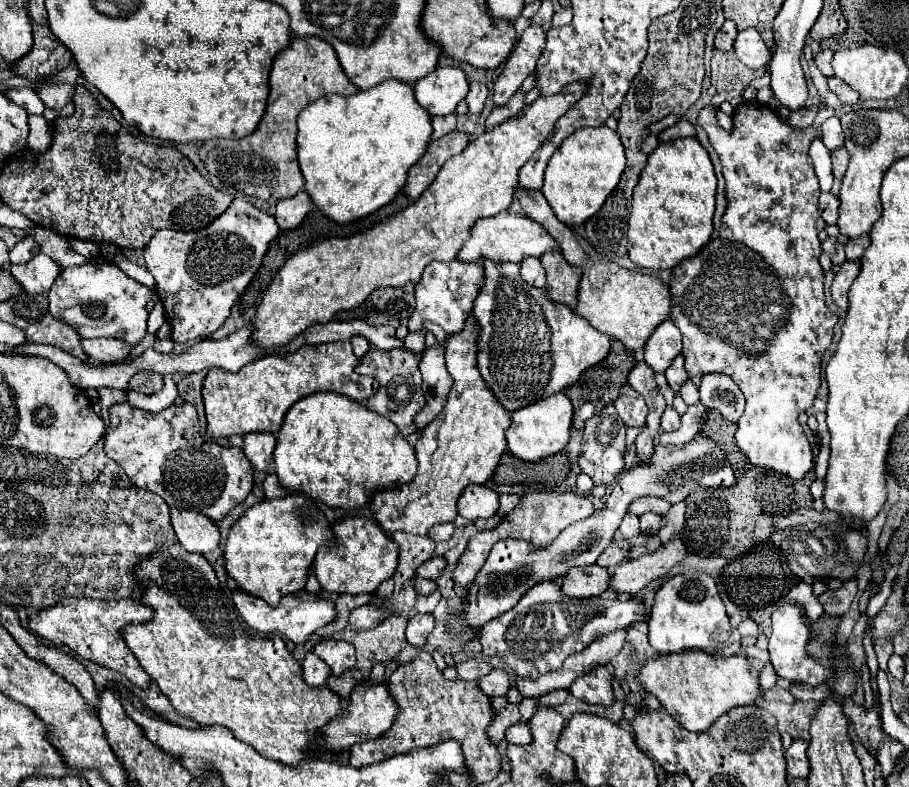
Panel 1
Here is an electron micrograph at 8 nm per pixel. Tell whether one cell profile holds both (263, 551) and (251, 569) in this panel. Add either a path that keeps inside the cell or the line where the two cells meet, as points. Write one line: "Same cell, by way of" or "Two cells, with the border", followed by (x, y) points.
Same cell, by way of (257, 560)

